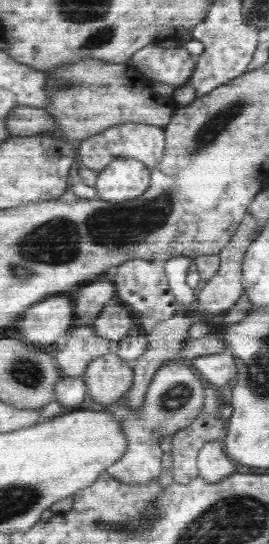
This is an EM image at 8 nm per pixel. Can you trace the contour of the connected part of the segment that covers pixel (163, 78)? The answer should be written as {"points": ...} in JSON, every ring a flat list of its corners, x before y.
{"points":[[157,42,146,45,129,59,137,71,147,77,150,82,159,81,173,85,173,91,183,87,197,63,197,55,191,55,183,45,171,49,159,47]]}

